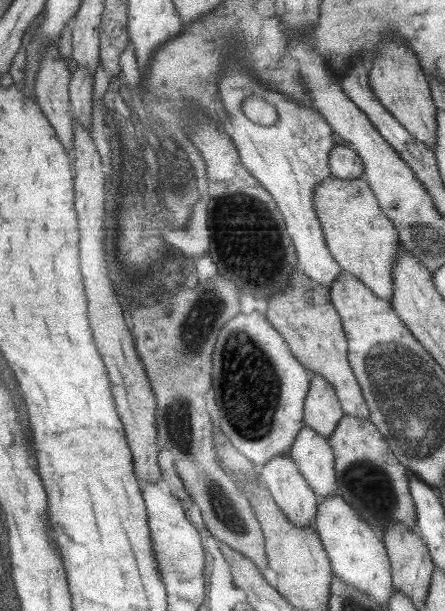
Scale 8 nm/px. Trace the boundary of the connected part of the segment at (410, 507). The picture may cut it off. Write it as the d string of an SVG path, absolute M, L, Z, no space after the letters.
M344 414L332 436L328 438L335 456L338 494L370 524L376 536L382 538L388 524L402 522L416 530L416 505L408 488L408 469L388 446L382 433L369 418Z

